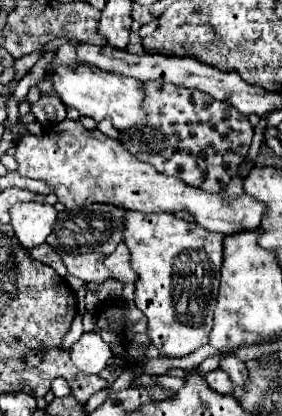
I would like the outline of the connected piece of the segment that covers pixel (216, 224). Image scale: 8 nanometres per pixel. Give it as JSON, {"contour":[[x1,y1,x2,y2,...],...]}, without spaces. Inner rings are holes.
{"contour":[[72,120,48,126,42,136,26,134,16,146,16,162,16,172,20,176,52,184,58,202,68,210,88,202,106,202,138,212,184,210,190,212,202,228,222,232,226,236,256,230,266,214,266,206,248,194,228,200,224,192,202,192,200,188,190,188,190,184,182,184,176,176,166,176,152,164,140,162,118,140,104,136,98,128,86,130,80,122]]}

